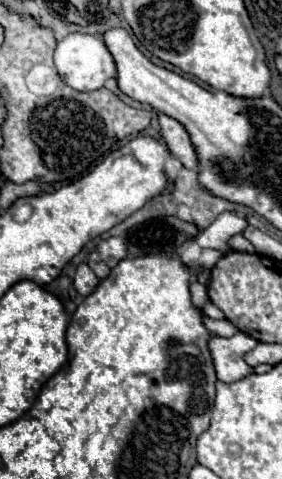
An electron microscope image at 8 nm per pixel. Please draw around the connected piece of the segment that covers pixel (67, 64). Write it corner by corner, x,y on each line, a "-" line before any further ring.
68,34
62,42
58,42
56,52
54,52
54,64
62,80
74,88
74,90
98,90
104,86
108,78
116,78
116,64
106,48
104,40
92,34

